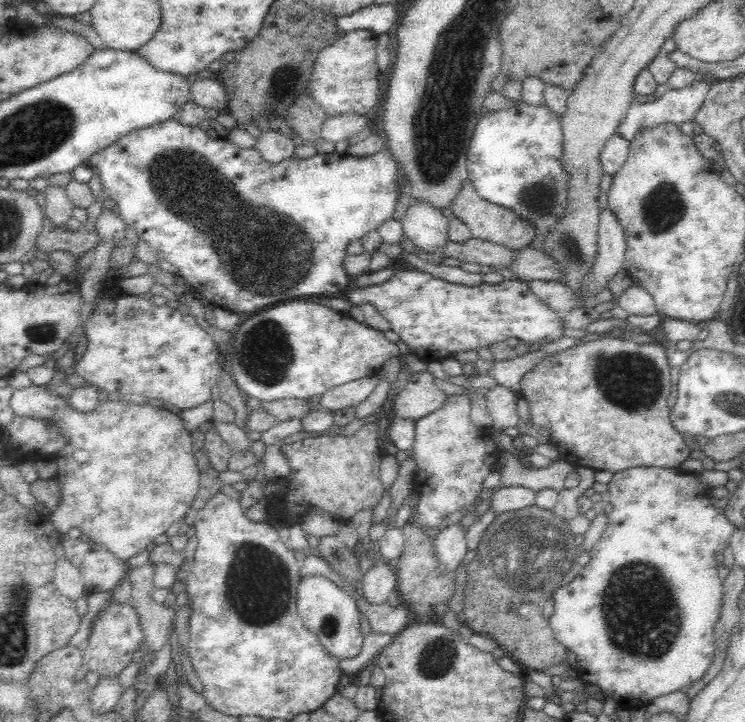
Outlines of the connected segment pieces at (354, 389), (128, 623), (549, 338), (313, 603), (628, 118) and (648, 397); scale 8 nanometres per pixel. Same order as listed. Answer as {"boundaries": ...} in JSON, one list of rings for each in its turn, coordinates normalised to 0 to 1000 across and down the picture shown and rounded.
{"boundaries":[[[[502,519],[481,524],[481,526],[472,526],[462,533],[444,537],[431,547],[428,564],[443,571],[470,562],[478,564],[499,547],[507,529],[510,529],[507,519]]],[[[148,832],[126,861],[117,888],[117,895],[110,903],[110,922],[101,940],[114,942],[118,931],[129,931],[134,939],[156,939],[161,931],[177,917],[180,902],[192,895],[192,875],[187,853],[180,841],[173,835],[158,837]]],[[[534,373],[518,391],[491,399],[470,396],[460,411],[471,422],[495,418],[525,449],[525,456],[545,474],[553,490],[572,503],[603,496],[612,488],[642,481],[681,468],[695,468],[701,483],[710,475],[744,474],[764,463],[753,434],[728,418],[695,385],[677,385],[666,393],[647,389],[639,396],[620,396],[583,385],[568,374]]],[[[431,796],[405,799],[399,812],[399,848],[408,867],[427,882],[430,895],[442,907],[456,914],[481,907],[487,889],[485,848],[477,831],[447,805]]],[[[948,107],[948,112],[932,111],[929,116],[918,119],[910,123],[898,123],[887,134],[879,136],[875,141],[867,143],[851,143],[843,148],[838,163],[832,168],[832,172],[826,180],[827,187],[832,187],[843,197],[854,188],[854,183],[864,180],[864,177],[875,177],[875,175],[886,175],[891,169],[902,169],[914,172],[917,169],[930,168],[934,155],[937,155],[945,136],[948,136],[949,127],[956,119],[957,111],[953,107]]],[[[803,467],[728,496],[699,524],[699,551],[706,553],[711,564],[715,594],[728,591],[738,597],[753,636],[773,648],[785,645],[824,657],[856,645],[913,647],[928,623],[899,586],[902,565],[897,564],[895,554],[901,548],[902,511],[894,492],[894,476],[854,476],[835,467]]]]}

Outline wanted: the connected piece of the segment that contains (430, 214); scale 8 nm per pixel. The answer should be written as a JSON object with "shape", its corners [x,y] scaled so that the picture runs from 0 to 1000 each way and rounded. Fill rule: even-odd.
{"shape":[[[556,277],[538,302],[542,325],[572,352],[592,355],[593,341],[601,335],[601,307],[593,292],[570,277]]]}

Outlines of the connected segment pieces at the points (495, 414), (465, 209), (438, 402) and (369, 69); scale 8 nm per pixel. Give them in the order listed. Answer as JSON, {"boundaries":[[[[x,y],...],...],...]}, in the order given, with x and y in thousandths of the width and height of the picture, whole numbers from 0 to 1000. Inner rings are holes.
{"boundaries":[[[[677,535],[658,537],[652,543],[652,555],[658,579],[666,593],[690,593],[695,589],[695,547]]],[[[630,247],[626,249],[627,252],[619,259],[617,267],[607,277],[605,289],[608,299],[628,313],[632,327],[672,338],[691,348],[711,341],[717,327],[725,323],[719,314],[707,305],[698,302],[689,291],[644,274]]],[[[574,512],[550,518],[545,536],[528,557],[526,569],[530,579],[558,582],[596,562],[601,547],[585,536],[583,524]]],[[[491,40],[463,44],[424,78],[412,127],[435,148],[440,161],[472,155],[486,159],[507,150],[510,100],[505,91],[506,50],[503,44]]]]}

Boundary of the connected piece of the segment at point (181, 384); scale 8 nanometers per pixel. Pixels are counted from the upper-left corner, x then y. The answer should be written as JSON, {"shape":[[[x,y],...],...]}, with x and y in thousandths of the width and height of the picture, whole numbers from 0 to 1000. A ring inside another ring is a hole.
{"shape":[[[148,391],[134,402],[130,411],[153,417],[153,429],[145,435],[129,427],[109,460],[117,464],[119,475],[117,485],[101,507],[101,515],[118,530],[133,536],[137,544],[158,544],[158,547],[188,547],[197,553],[212,553],[219,558],[238,562],[242,569],[262,565],[279,554],[285,554],[283,537],[294,532],[295,507],[294,485],[285,464],[277,461],[263,447],[259,436],[247,436],[235,422],[208,422],[203,414],[188,409],[166,409],[157,399],[154,391]]]}

